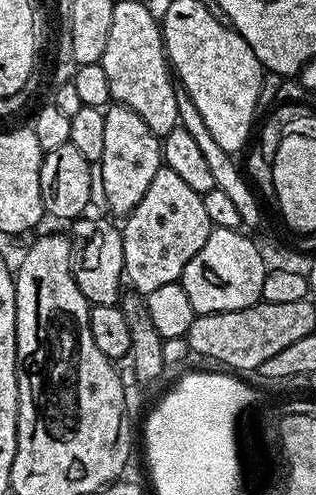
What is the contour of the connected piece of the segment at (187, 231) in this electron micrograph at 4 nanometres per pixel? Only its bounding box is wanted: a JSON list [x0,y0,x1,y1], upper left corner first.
[121,167,213,295]

